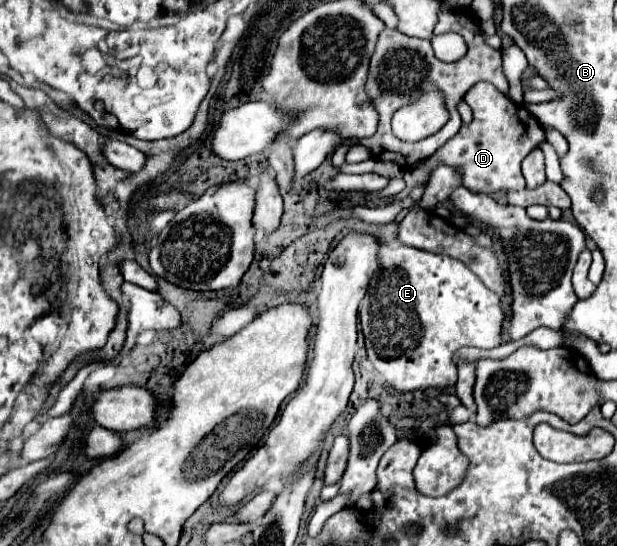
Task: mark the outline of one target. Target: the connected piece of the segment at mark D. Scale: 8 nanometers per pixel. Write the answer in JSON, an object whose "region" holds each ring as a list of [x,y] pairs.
{"region":[[[489,82],[475,84],[467,94],[465,102],[473,110],[473,122],[463,126],[447,144],[443,144],[431,158],[419,161],[404,174],[405,189],[389,204],[397,203],[407,196],[417,185],[427,186],[432,171],[439,164],[447,164],[457,168],[463,174],[463,186],[475,194],[493,194],[507,190],[523,190],[525,178],[521,174],[521,160],[537,148],[537,144],[545,138],[541,124],[521,106],[513,104],[505,94],[495,90]]]}

